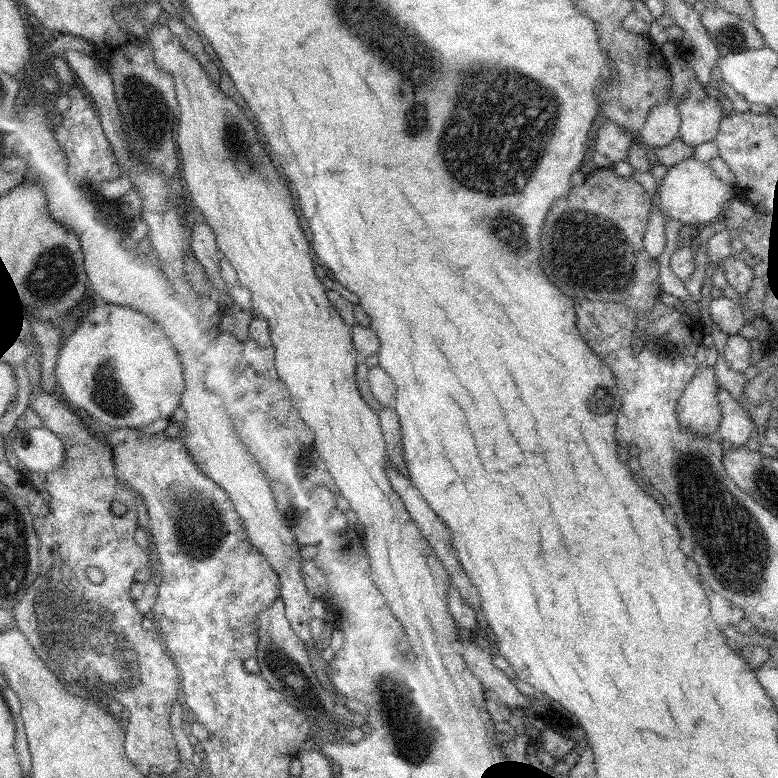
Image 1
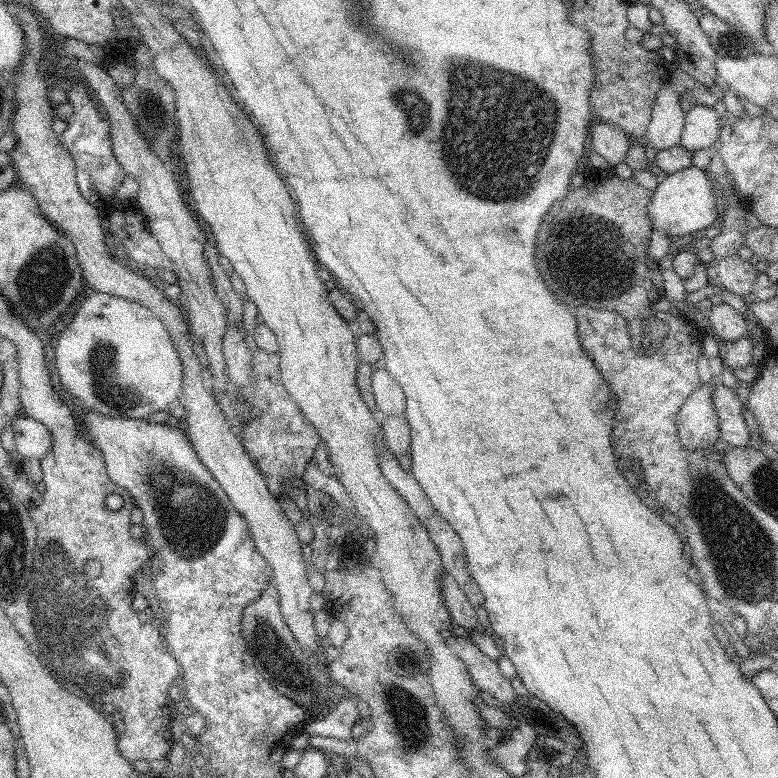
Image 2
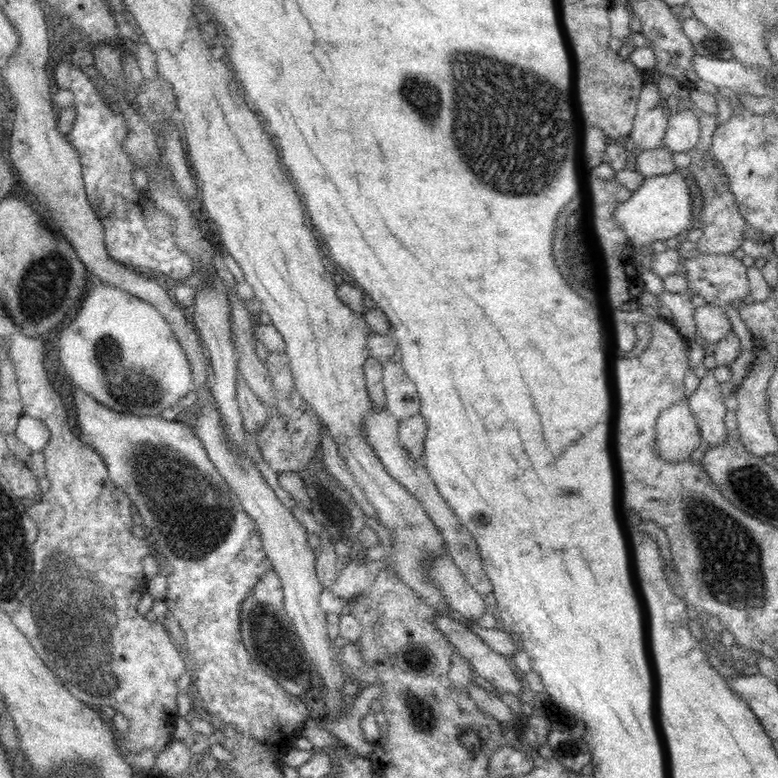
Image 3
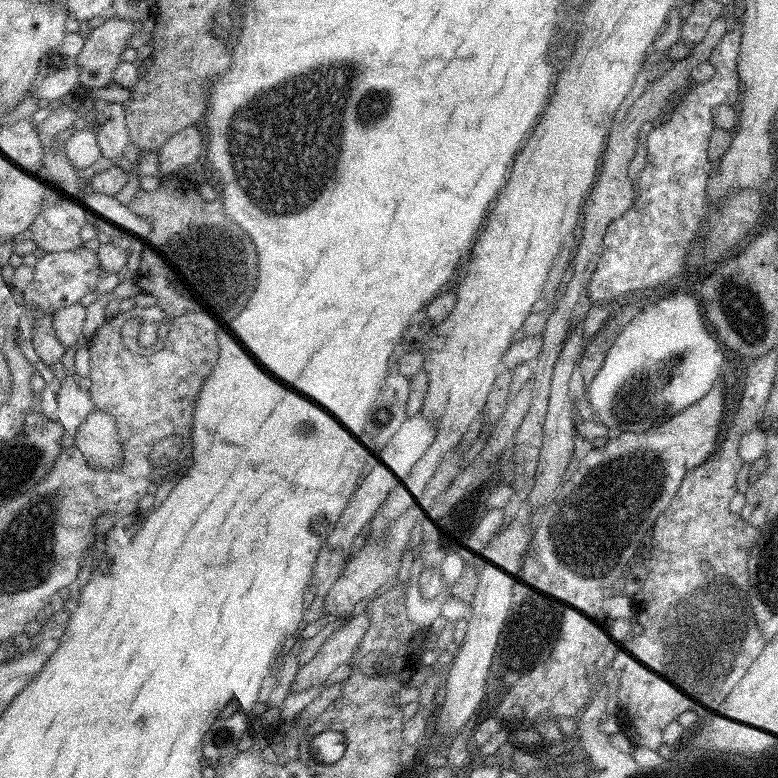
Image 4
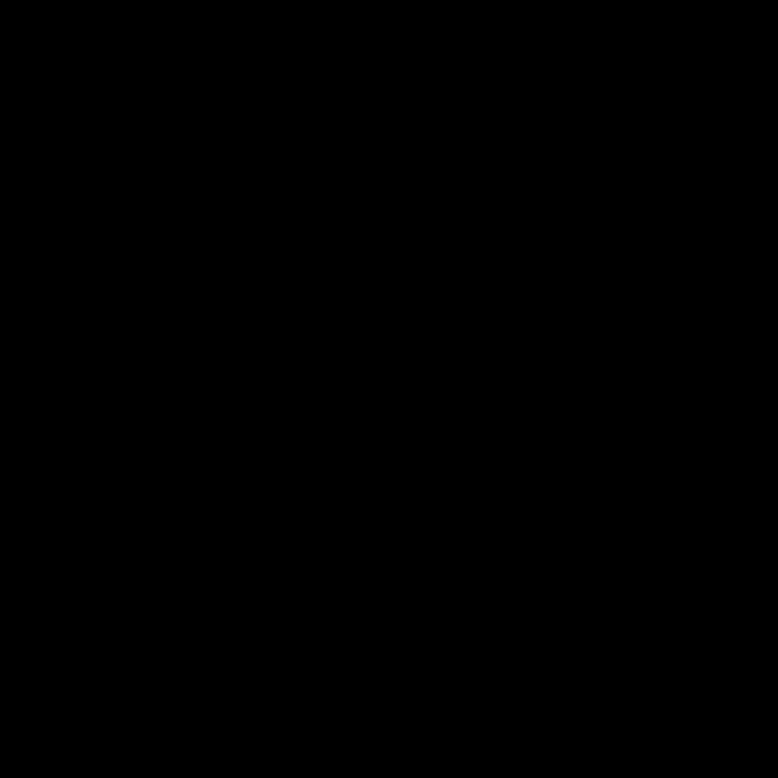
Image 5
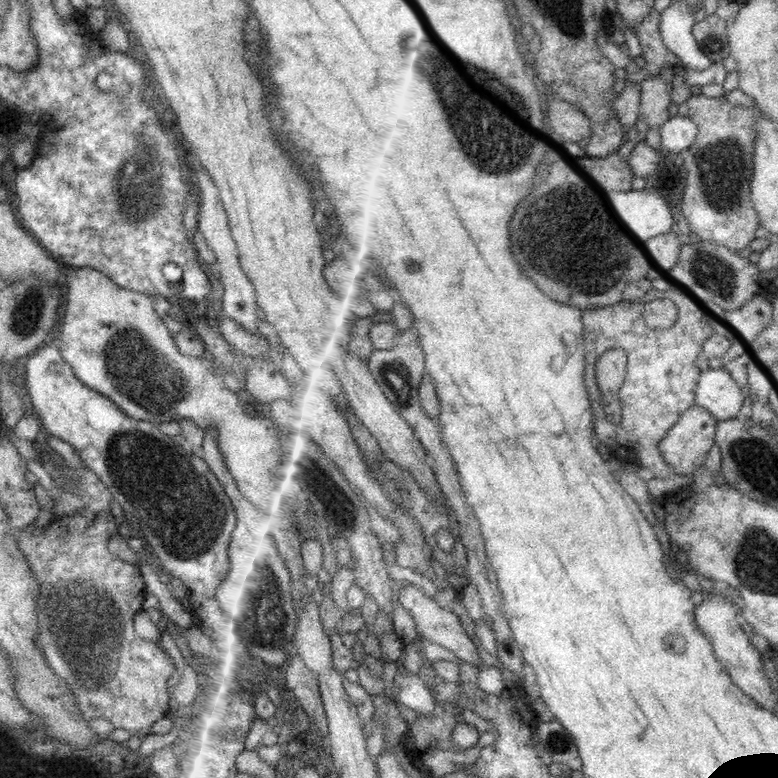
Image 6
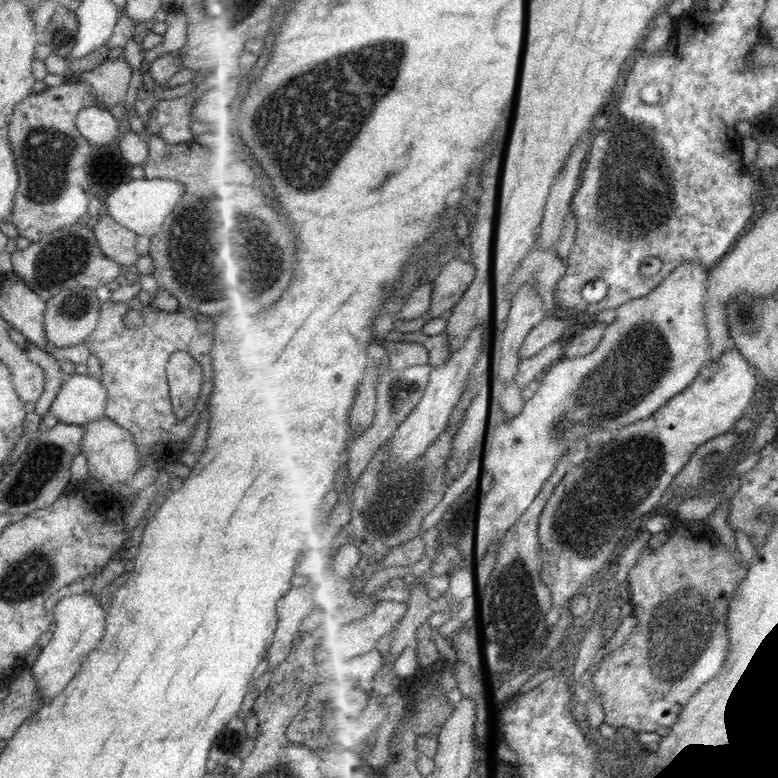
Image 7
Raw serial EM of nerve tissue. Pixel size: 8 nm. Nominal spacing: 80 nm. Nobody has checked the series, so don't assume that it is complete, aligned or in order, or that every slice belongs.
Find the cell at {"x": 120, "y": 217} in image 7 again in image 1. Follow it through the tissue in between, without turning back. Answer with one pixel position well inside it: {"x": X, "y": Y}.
{"x": 689, "y": 192}

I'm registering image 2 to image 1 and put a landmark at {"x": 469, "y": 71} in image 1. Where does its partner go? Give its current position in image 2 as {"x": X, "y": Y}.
{"x": 473, "y": 77}

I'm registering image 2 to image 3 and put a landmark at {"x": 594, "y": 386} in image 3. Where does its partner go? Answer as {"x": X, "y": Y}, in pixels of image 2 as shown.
{"x": 572, "y": 390}

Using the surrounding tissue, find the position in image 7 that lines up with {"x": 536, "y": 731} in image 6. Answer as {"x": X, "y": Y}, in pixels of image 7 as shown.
{"x": 250, "y": 731}

